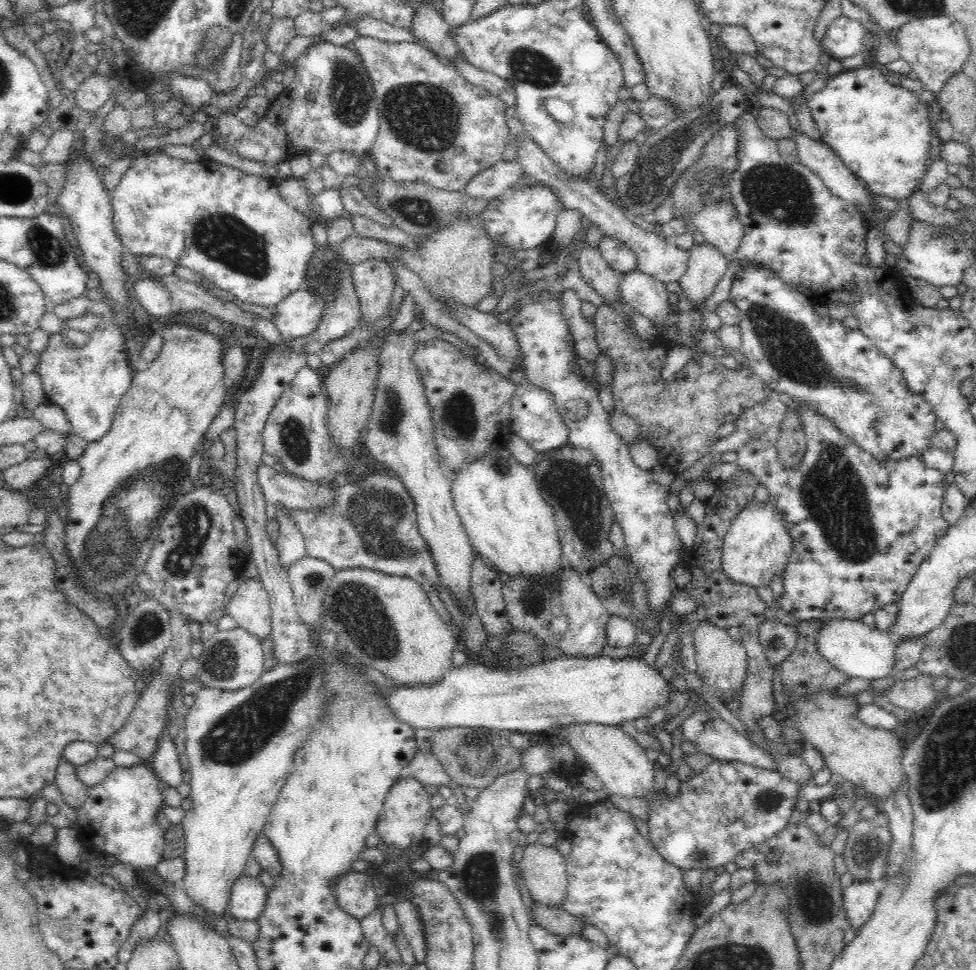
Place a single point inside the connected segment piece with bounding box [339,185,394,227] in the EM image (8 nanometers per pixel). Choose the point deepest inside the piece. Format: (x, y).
(355, 202)

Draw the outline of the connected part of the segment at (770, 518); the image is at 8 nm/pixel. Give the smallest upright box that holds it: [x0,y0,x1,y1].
[722,500,792,589]

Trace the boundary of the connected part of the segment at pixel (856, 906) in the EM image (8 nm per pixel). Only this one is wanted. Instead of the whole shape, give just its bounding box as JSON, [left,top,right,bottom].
[843,880,880,929]

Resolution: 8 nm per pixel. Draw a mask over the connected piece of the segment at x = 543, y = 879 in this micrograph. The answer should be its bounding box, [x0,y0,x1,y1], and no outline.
[521,844,567,907]

